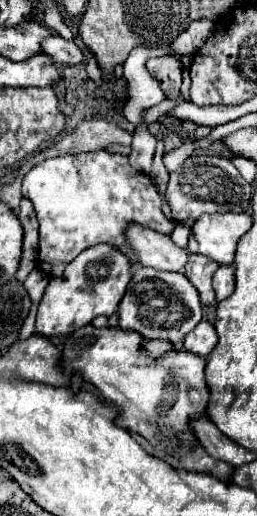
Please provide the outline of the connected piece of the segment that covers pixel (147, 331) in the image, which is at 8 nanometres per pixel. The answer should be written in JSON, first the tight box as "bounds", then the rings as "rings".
{"bounds":[119,268,203,342],"rings":[[[135,268],[127,292],[119,304],[119,328],[139,332],[143,338],[165,338],[181,342],[203,318],[199,294],[191,282],[177,272],[161,272],[155,268]]]}

